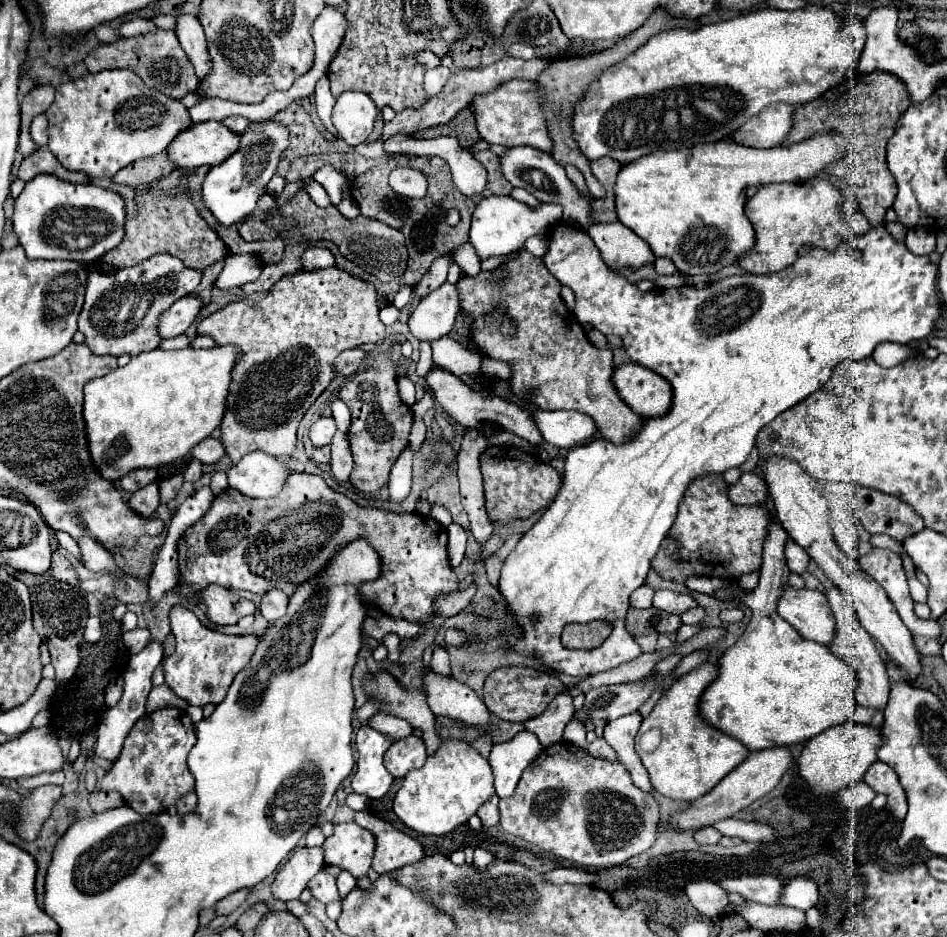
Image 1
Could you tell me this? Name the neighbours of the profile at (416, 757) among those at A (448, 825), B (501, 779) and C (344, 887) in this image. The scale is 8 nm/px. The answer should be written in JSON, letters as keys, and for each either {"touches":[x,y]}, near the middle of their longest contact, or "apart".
{"A":{"touches":[416,768]},"B":"apart","C":"apart"}

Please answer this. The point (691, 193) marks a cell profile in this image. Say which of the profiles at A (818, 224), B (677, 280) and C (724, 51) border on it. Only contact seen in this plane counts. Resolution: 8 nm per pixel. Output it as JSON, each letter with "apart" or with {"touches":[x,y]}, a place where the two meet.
{"A":{"touches":[752,228]},"B":{"touches":[683,273]},"C":{"touches":[674,148]}}

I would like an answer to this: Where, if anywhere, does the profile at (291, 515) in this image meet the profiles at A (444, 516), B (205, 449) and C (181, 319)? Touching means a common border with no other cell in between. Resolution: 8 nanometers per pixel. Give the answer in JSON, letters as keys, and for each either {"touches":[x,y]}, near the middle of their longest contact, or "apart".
{"A":{"touches":[437,522]},"B":"apart","C":"apart"}

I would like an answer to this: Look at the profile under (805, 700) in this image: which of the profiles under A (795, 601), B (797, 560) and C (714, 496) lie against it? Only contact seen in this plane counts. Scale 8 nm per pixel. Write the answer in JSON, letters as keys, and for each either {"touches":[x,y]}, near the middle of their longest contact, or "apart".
{"A":{"touches":[792,625]},"B":{"touches":[784,556]},"C":{"touches":[764,543]}}

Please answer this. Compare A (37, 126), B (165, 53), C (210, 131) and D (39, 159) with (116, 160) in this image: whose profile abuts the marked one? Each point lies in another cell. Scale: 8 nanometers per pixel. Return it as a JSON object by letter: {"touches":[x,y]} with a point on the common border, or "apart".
{"A":{"touches":[47,128]},"B":{"touches":[140,78]},"C":{"touches":[175,135]},"D":{"touches":[64,167]}}

